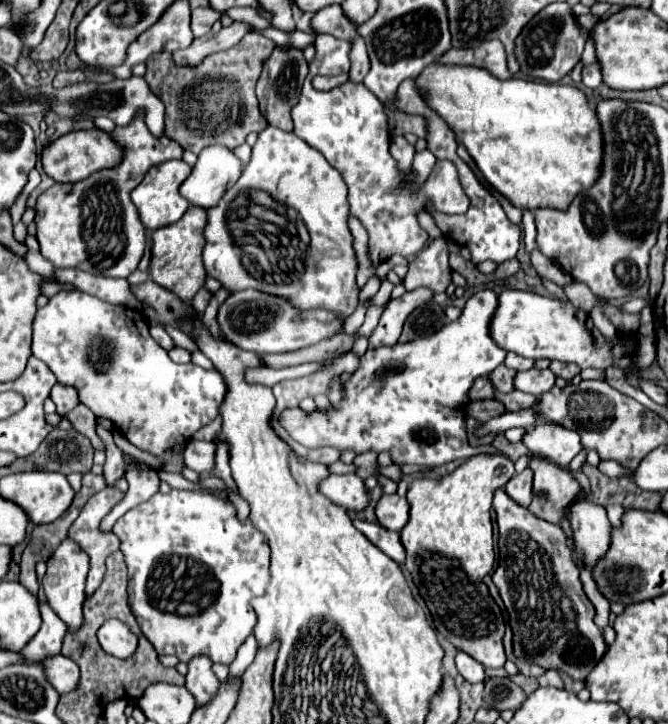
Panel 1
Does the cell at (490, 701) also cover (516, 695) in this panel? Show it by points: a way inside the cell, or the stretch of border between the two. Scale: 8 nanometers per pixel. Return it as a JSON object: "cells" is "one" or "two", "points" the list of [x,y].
{"cells":"one","points":[[503,704]]}

